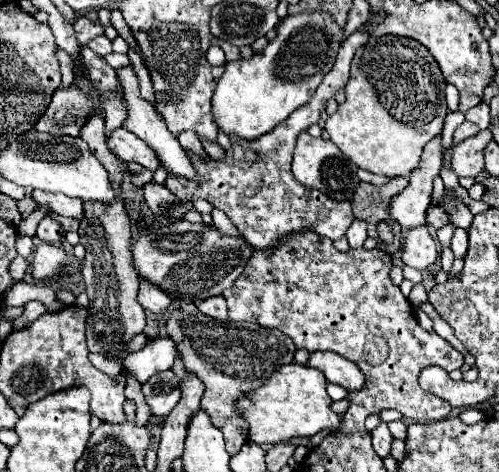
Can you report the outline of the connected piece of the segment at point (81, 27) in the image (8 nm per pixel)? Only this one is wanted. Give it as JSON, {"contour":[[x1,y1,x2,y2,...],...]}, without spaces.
{"contour":[[78,17,74,23,74,31,76,31,76,39,80,45,88,45,94,37,104,33,104,27,100,23,92,23,88,17]]}

